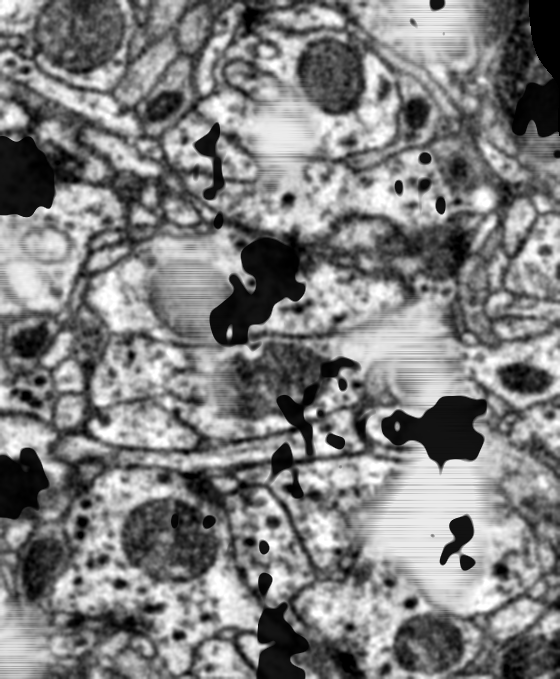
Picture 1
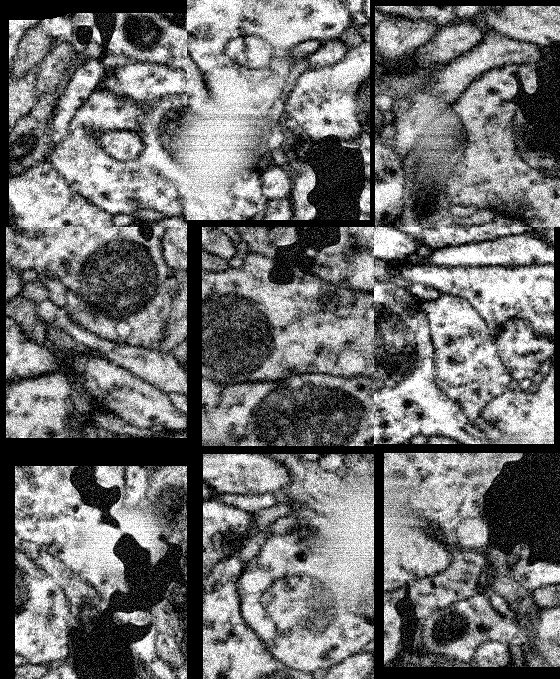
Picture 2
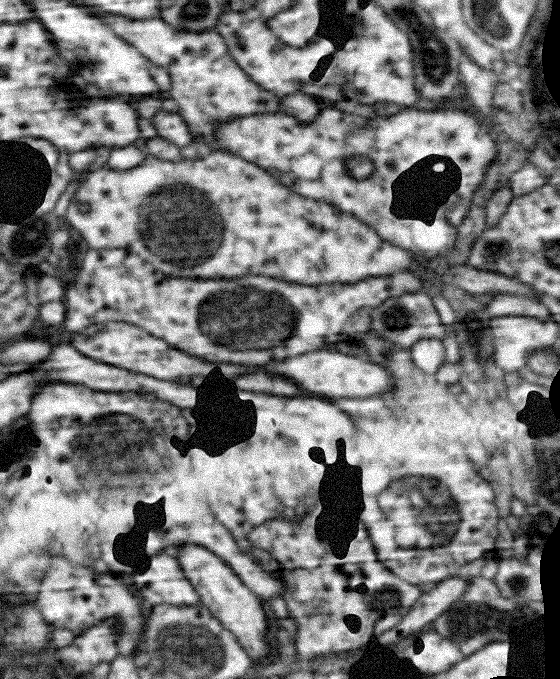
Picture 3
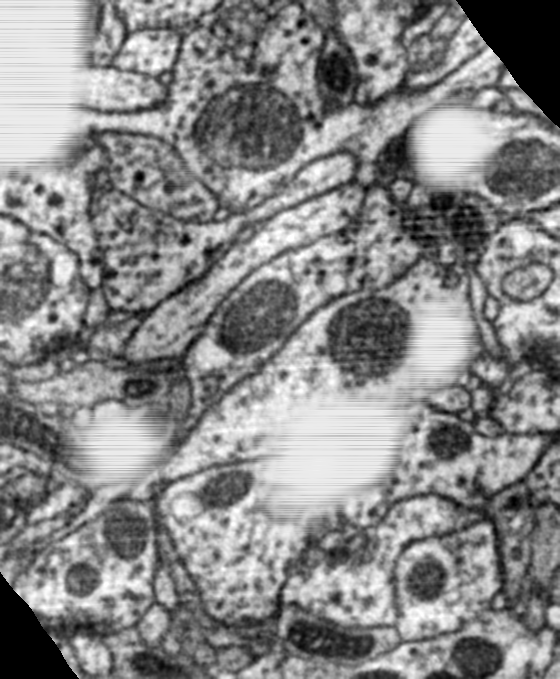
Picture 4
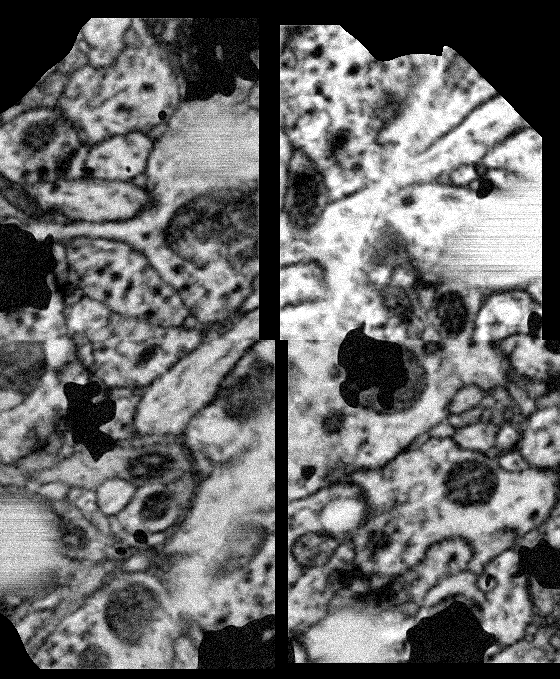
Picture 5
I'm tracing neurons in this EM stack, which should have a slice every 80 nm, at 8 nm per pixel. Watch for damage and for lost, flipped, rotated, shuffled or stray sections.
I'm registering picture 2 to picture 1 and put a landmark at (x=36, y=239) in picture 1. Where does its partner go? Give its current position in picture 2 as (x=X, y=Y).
(x=245, y=43)

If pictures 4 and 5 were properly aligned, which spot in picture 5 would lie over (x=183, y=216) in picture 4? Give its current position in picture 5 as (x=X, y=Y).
(x=157, y=321)

